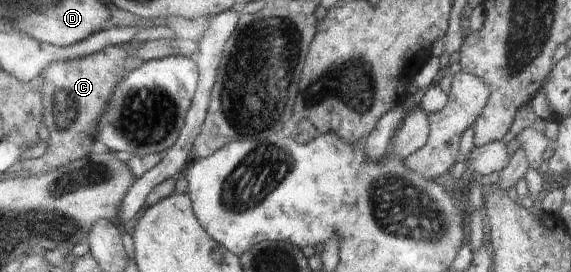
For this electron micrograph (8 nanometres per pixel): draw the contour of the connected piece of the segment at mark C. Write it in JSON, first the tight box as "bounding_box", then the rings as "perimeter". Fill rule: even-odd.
{"bounding_box":[22,45,128,175],"perimeter":[[[110,45],[84,58],[56,60],[40,74],[40,78],[46,76],[46,82],[42,88],[43,100],[46,104],[56,104],[56,106],[54,106],[54,112],[50,112],[48,118],[44,120],[50,132],[46,153],[41,157],[22,160],[22,173],[36,175],[50,172],[90,152],[92,134],[96,132],[96,122],[112,97],[116,84],[120,83],[125,74],[123,65],[128,56],[128,52],[119,45]]]}

